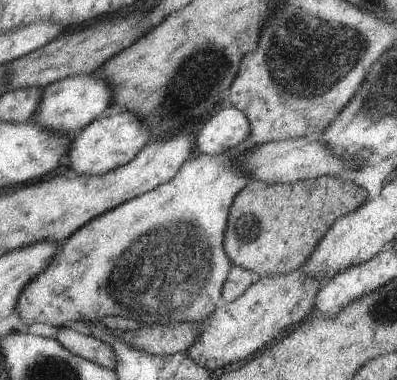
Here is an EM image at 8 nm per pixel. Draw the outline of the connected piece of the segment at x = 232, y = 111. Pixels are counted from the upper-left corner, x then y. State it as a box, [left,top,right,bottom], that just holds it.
[193,106,250,155]

